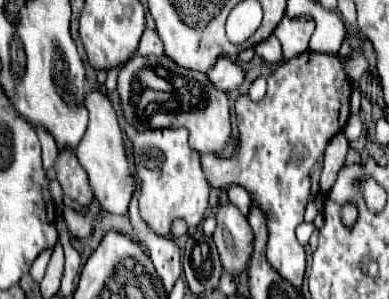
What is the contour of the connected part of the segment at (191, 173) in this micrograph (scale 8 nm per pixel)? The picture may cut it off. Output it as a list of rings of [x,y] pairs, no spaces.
[[[131,125],[125,129],[133,143],[137,177],[141,179],[141,219],[163,237],[171,237],[171,225],[177,219],[189,223],[189,227],[199,225],[207,207],[209,185],[201,169],[201,155],[187,143],[187,129],[153,129],[145,133],[135,131]]]

